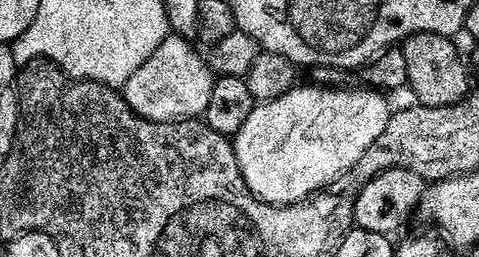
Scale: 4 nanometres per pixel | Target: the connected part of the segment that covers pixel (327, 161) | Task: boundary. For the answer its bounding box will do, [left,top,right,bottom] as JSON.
[232,85,392,207]

